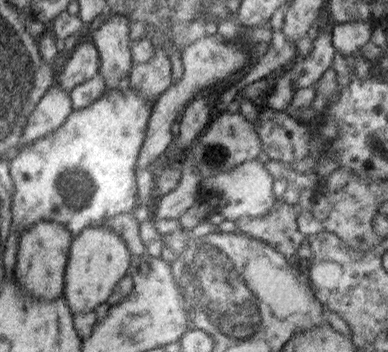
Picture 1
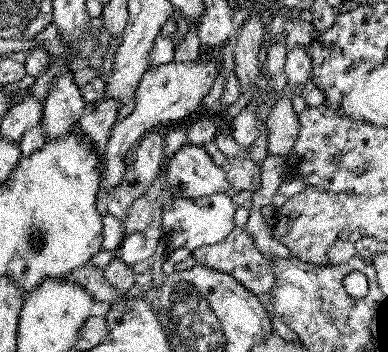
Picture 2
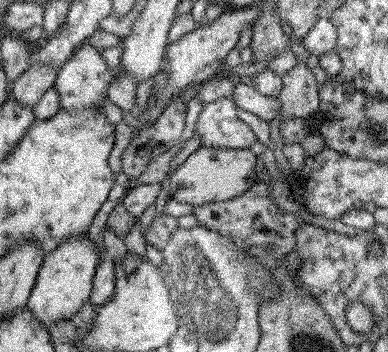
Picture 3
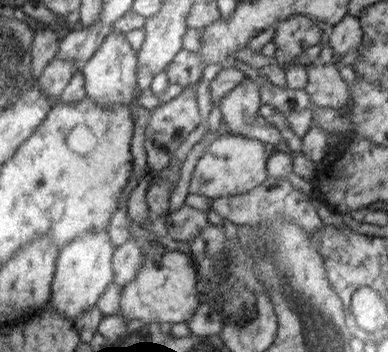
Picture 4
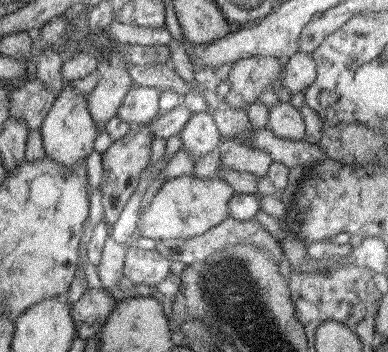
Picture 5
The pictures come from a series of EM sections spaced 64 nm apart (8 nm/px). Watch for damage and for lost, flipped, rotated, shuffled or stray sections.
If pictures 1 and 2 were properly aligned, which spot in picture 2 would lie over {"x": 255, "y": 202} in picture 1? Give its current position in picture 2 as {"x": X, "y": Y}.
{"x": 218, "y": 232}

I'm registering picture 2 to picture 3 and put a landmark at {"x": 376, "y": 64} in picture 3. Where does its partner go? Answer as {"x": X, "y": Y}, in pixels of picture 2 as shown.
{"x": 350, "y": 94}

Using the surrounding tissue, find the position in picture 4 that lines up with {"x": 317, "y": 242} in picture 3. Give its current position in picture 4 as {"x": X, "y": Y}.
{"x": 338, "y": 237}

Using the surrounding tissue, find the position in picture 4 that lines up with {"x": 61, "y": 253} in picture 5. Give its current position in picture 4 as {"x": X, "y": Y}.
{"x": 97, "y": 199}

